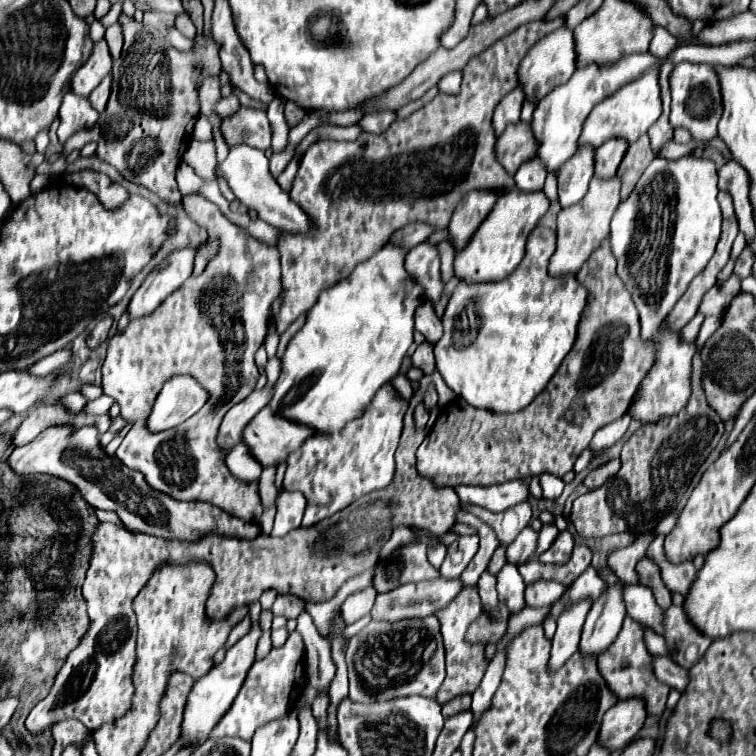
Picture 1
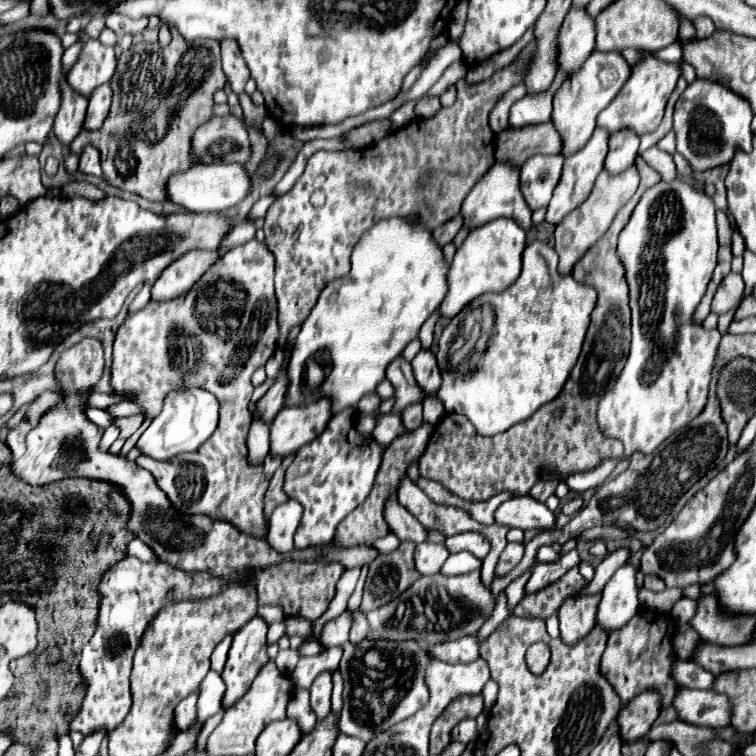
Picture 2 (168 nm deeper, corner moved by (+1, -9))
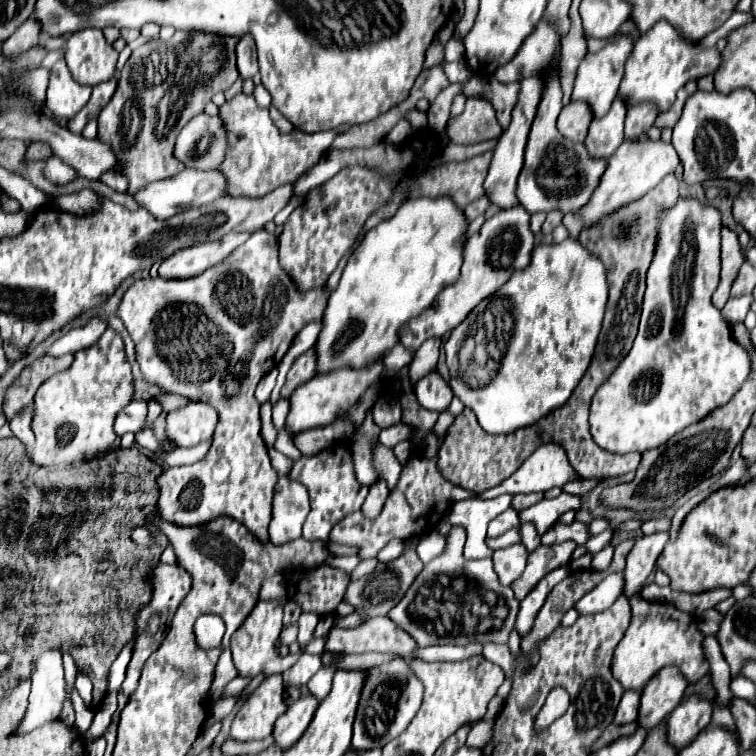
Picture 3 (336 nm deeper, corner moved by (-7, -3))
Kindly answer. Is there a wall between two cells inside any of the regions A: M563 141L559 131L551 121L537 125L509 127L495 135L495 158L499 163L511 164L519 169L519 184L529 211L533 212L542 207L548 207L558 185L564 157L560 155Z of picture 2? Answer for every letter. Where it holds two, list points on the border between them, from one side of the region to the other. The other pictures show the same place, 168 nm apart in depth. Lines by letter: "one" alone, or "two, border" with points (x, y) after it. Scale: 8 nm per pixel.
A: two, border (559, 154), (532, 155), (519, 169)

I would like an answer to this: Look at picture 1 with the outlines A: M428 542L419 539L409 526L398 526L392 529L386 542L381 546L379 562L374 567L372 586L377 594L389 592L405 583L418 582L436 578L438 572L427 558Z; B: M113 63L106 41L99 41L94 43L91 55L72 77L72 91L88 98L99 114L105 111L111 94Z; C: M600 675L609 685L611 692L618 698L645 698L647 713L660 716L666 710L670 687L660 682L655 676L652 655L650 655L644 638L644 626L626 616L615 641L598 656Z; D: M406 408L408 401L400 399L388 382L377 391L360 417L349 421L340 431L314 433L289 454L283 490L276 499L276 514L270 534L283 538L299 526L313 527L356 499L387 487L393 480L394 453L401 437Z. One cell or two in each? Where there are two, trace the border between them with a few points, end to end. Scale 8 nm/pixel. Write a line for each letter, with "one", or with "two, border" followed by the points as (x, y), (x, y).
A: two, border (418, 539), (406, 542), (379, 560)
B: two, border (110, 75), (107, 74), (94, 87), (88, 98)
C: one
D: two, border (283, 490), (297, 490), (305, 499), (304, 513), (300, 525)

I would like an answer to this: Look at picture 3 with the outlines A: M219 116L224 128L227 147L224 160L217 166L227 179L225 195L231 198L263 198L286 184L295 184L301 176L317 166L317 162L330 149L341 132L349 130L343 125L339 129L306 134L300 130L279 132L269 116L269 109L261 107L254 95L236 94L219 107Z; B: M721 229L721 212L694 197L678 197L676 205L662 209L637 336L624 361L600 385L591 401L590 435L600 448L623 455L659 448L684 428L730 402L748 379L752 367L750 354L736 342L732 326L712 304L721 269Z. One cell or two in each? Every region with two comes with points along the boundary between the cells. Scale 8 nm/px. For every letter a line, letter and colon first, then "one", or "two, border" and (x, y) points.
A: one
B: one

